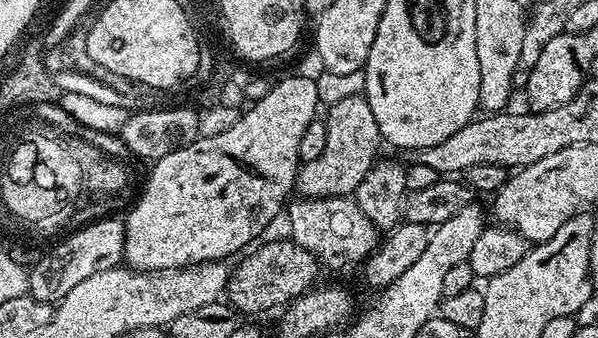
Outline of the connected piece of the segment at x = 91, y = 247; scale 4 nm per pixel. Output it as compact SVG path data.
M116 218L96 219L85 224L79 230L73 230L71 233L65 234L63 236L65 239L53 251L46 252L33 267L30 267L28 271L28 294L34 296L38 301L55 305L59 303L62 297L66 297L66 293L70 293L70 289L74 289L74 285L86 281L86 277L94 277L94 273L102 273L111 267L121 266L124 259L124 219Z

